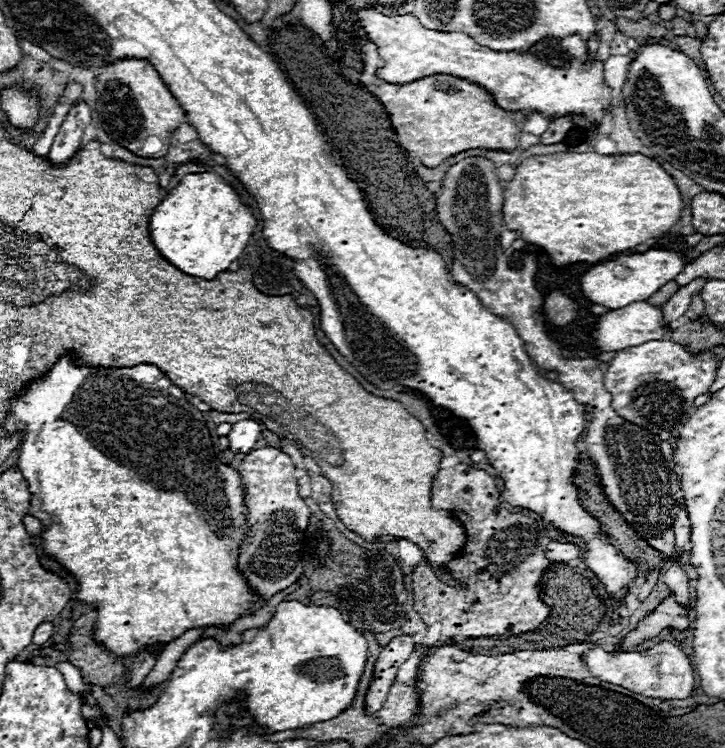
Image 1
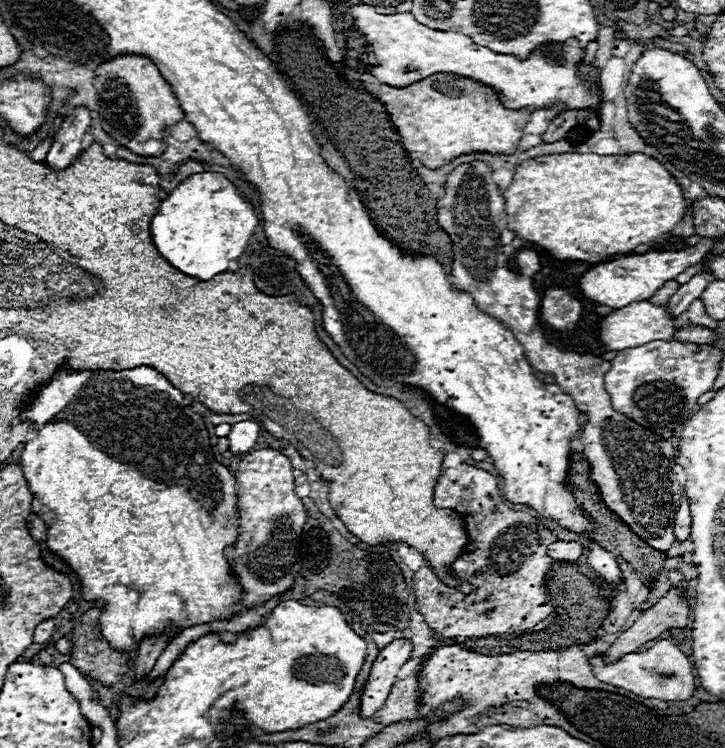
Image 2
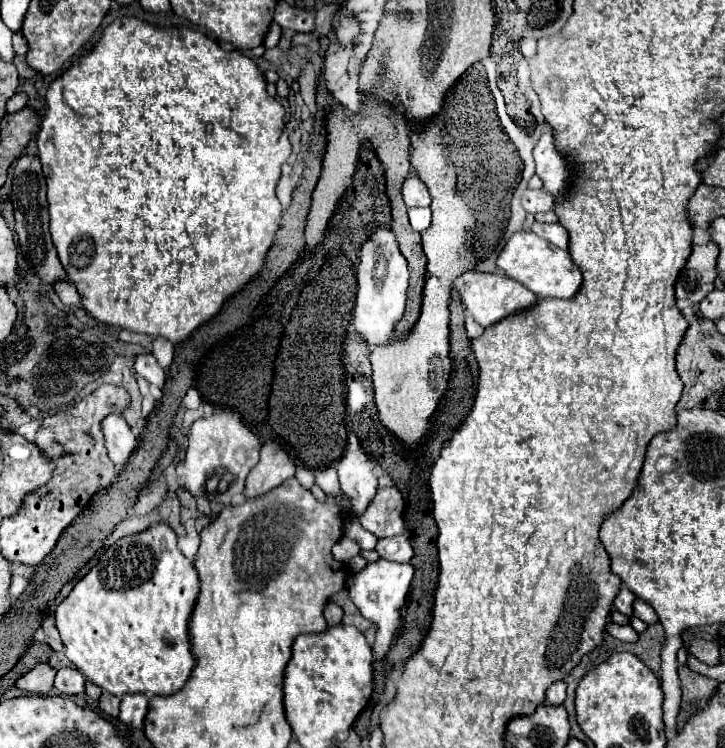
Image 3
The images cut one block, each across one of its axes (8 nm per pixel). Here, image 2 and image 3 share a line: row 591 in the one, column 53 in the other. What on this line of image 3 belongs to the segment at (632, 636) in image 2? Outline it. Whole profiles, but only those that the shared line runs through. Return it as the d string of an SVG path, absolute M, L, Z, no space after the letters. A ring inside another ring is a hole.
M36 664L34 670L24 674L18 682L16 688L20 688L26 694L48 694L54 684L56 670L50 668L48 664Z

